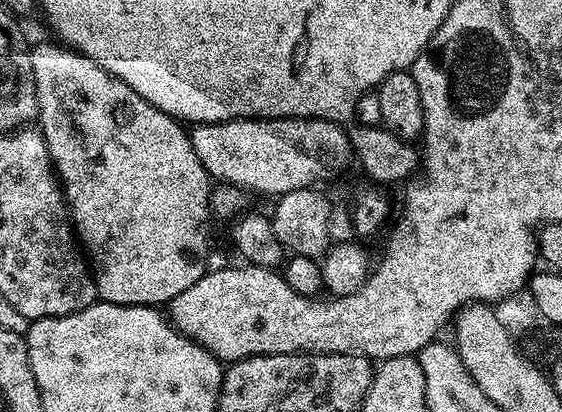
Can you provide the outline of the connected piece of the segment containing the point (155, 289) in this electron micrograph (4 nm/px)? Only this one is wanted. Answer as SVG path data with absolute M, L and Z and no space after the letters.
M55 40L50 41L43 42L40 46L37 44L31 46L33 84L37 84L37 104L39 105L37 126L47 142L56 175L63 187L63 197L67 200L73 229L82 249L86 251L93 263L98 297L102 301L112 302L118 306L159 308L164 304L169 304L174 298L181 296L181 292L185 292L185 288L197 284L197 280L201 280L201 276L206 274L209 269L209 263L207 263L207 218L212 217L213 179L205 172L205 164L201 164L201 160L197 160L197 152L193 152L191 136L185 129L184 123L180 122L178 118L170 118L168 114L161 112L161 108L153 108L153 104L149 104L149 100L145 100L145 96L137 96L137 92L133 92L133 88L129 88L129 84L125 84L125 80L105 72L105 68L101 68L93 60L80 54L78 50L72 50Z

